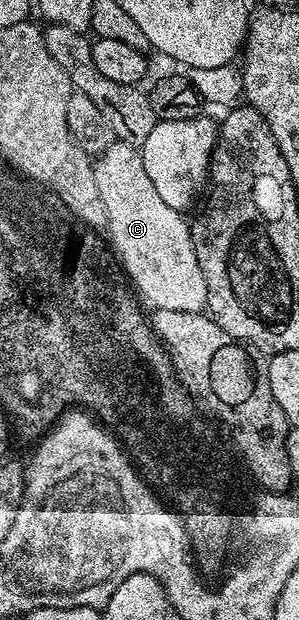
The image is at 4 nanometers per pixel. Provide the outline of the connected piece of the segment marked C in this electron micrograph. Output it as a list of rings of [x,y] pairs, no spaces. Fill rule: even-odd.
[[[113,141],[95,160],[94,181],[98,185],[102,219],[108,222],[106,239],[110,244],[111,254],[120,258],[120,263],[128,274],[127,282],[134,288],[135,294],[145,304],[148,302],[149,308],[157,311],[203,312],[208,302],[206,281],[202,277],[202,269],[198,269],[189,220],[184,220],[185,216],[181,212],[170,209],[170,205],[166,205],[162,197],[158,197],[158,189],[154,189],[154,181],[150,181],[146,174],[139,150],[131,143]]]

